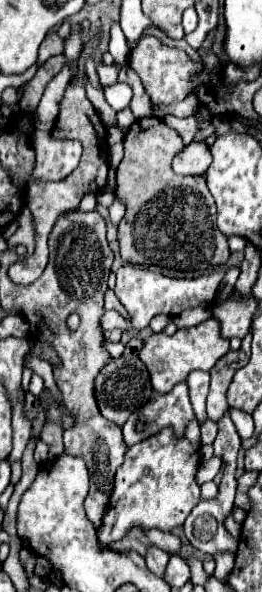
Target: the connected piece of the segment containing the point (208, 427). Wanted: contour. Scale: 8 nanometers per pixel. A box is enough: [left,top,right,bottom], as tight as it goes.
[200,419,216,445]

